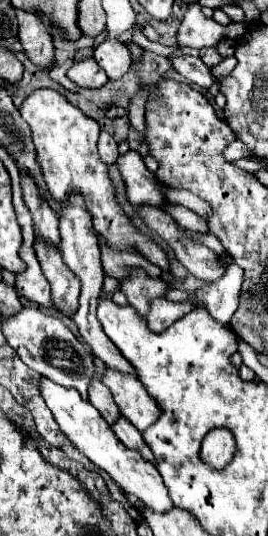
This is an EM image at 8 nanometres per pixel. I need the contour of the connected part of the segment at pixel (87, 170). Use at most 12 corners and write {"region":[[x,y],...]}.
{"region":[[37,88],[19,112],[49,194],[85,198],[113,248],[169,262],[115,202],[97,154],[99,124]]}

